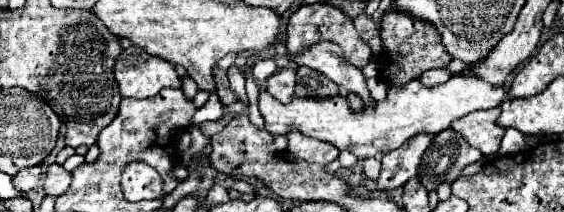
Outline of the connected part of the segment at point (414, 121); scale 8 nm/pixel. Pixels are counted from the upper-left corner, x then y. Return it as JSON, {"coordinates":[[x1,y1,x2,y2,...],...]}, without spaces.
{"coordinates":[[452,76,446,84,426,88,418,80,408,82,406,86,388,88,388,98,376,102,374,106,364,108,360,114,350,110,350,104,342,96,326,100,294,98,290,104,276,102,268,92,260,92,260,112,266,120,266,130,272,134,286,134,292,126,312,136,334,144,338,150,350,150,356,158,372,158,376,152,390,152,400,148,412,136,420,132,434,132,450,128,452,120,458,120,474,110,488,110,498,106,506,98,506,88,492,88,488,82,474,76]]}

